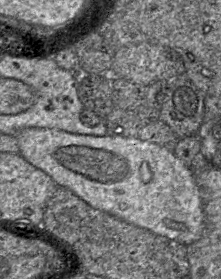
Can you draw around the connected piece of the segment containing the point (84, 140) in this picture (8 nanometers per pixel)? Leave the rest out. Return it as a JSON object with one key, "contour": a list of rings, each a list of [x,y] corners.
{"contour":[[[25,128],[16,138],[24,159],[91,207],[186,246],[202,237],[205,202],[194,171],[173,150],[138,137],[91,136],[47,128]]]}

